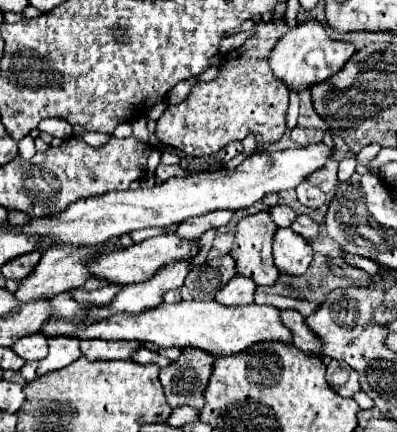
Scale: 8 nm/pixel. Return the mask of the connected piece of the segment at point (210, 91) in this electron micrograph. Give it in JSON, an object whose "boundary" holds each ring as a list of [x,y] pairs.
{"boundary":[[[285,19],[259,23],[247,41],[225,55],[219,73],[213,81],[197,81],[187,99],[179,105],[169,105],[157,121],[155,135],[169,147],[175,147],[191,157],[215,155],[231,141],[243,141],[249,133],[255,135],[263,147],[273,145],[285,133],[285,113],[289,105],[289,91],[273,79],[269,71],[269,53],[275,43],[289,31]]]}

